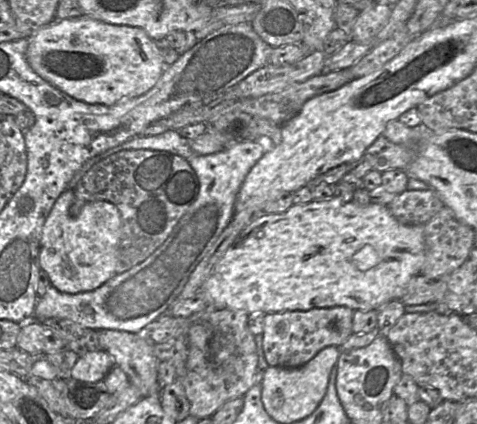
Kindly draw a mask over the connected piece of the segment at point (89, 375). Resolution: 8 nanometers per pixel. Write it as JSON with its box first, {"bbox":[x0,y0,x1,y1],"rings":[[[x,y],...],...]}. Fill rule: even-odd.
{"bbox":[70,351,114,382],"rings":[[[106,351],[88,352],[79,356],[70,370],[70,377],[84,382],[99,382],[114,366],[114,357]]]}

